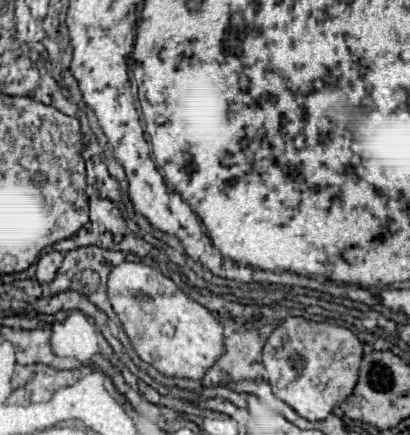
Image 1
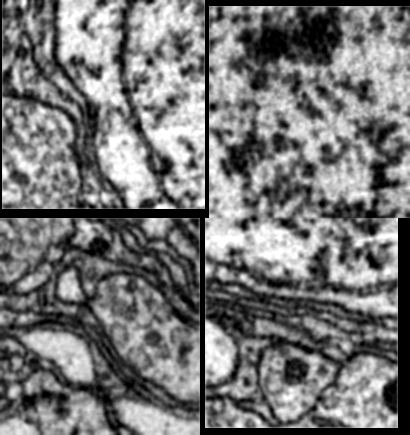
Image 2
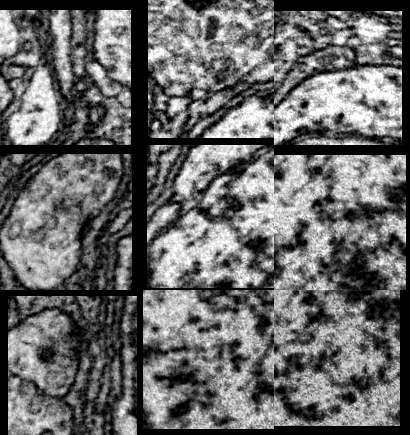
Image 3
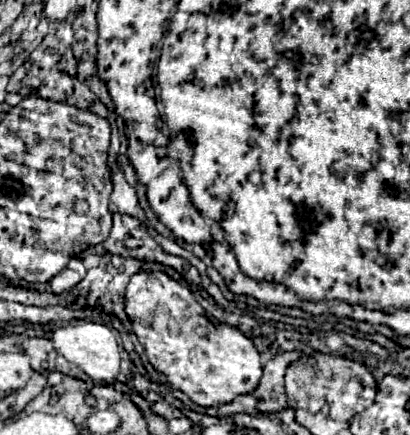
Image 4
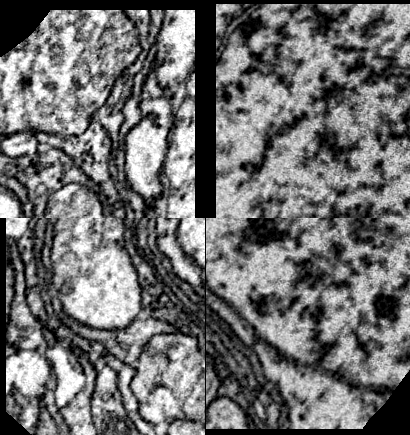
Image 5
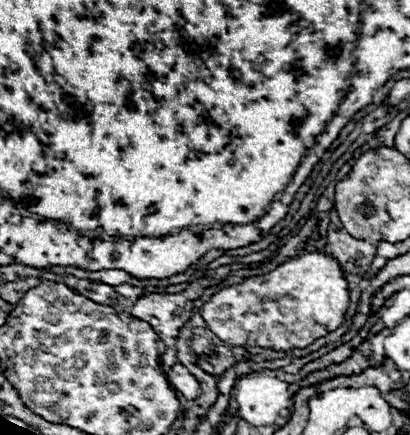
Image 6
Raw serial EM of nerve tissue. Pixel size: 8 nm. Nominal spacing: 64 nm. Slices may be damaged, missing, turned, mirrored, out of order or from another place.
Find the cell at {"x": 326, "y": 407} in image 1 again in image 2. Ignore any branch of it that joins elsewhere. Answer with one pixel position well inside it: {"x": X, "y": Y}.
{"x": 292, "y": 379}

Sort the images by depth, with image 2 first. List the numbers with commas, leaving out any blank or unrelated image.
2, 3, 4, 5, 6, 1

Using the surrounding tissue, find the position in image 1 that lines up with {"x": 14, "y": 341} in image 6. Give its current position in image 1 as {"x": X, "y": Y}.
{"x": 6, "y": 115}

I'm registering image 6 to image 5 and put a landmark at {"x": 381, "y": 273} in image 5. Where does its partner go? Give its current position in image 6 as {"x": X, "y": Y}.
{"x": 244, "y": 18}

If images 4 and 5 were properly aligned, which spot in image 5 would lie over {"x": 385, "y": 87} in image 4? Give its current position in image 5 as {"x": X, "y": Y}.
{"x": 404, "y": 176}

